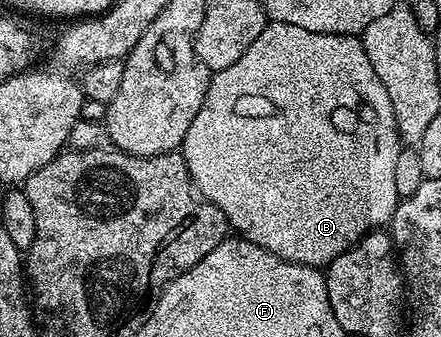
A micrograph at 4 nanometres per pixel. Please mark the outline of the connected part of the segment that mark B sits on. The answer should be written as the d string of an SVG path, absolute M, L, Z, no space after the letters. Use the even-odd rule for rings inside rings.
M269 21L259 39L255 39L255 43L251 43L251 47L247 47L247 51L243 51L243 55L235 59L235 63L231 63L231 67L223 67L210 76L203 107L199 107L199 115L195 115L191 127L187 127L187 135L179 152L187 163L197 192L206 201L215 203L219 211L223 211L234 234L271 251L282 261L327 267L355 242L362 241L368 233L380 230L392 222L399 200L395 191L395 163L399 160L402 147L401 134L397 132L395 123L395 111L391 105L391 95L387 95L387 87L379 83L379 75L375 75L375 67L371 67L371 59L367 59L367 51L361 45L360 36L348 33L316 33L309 31L307 27Z

